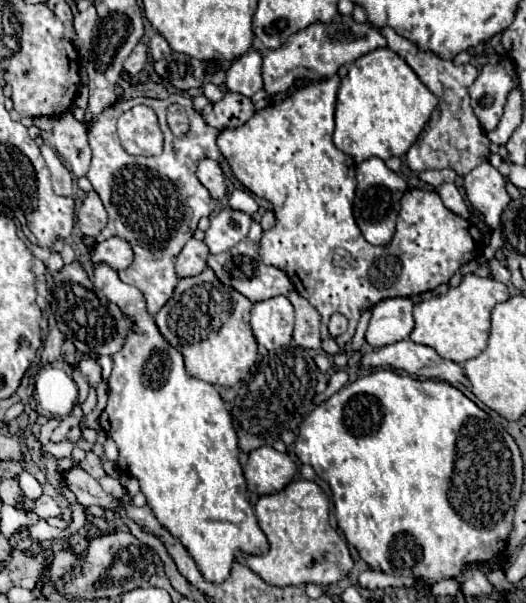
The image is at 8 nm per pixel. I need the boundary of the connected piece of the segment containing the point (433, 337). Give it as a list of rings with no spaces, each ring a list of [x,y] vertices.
[[[466,275],[462,283],[454,289],[448,289],[448,293],[436,295],[432,299],[426,299],[414,305],[416,325],[410,339],[414,343],[432,347],[442,359],[464,363],[486,349],[488,333],[490,333],[490,313],[496,303],[502,303],[508,299],[510,299],[510,293],[504,283],[494,279],[484,279],[478,275]]]

